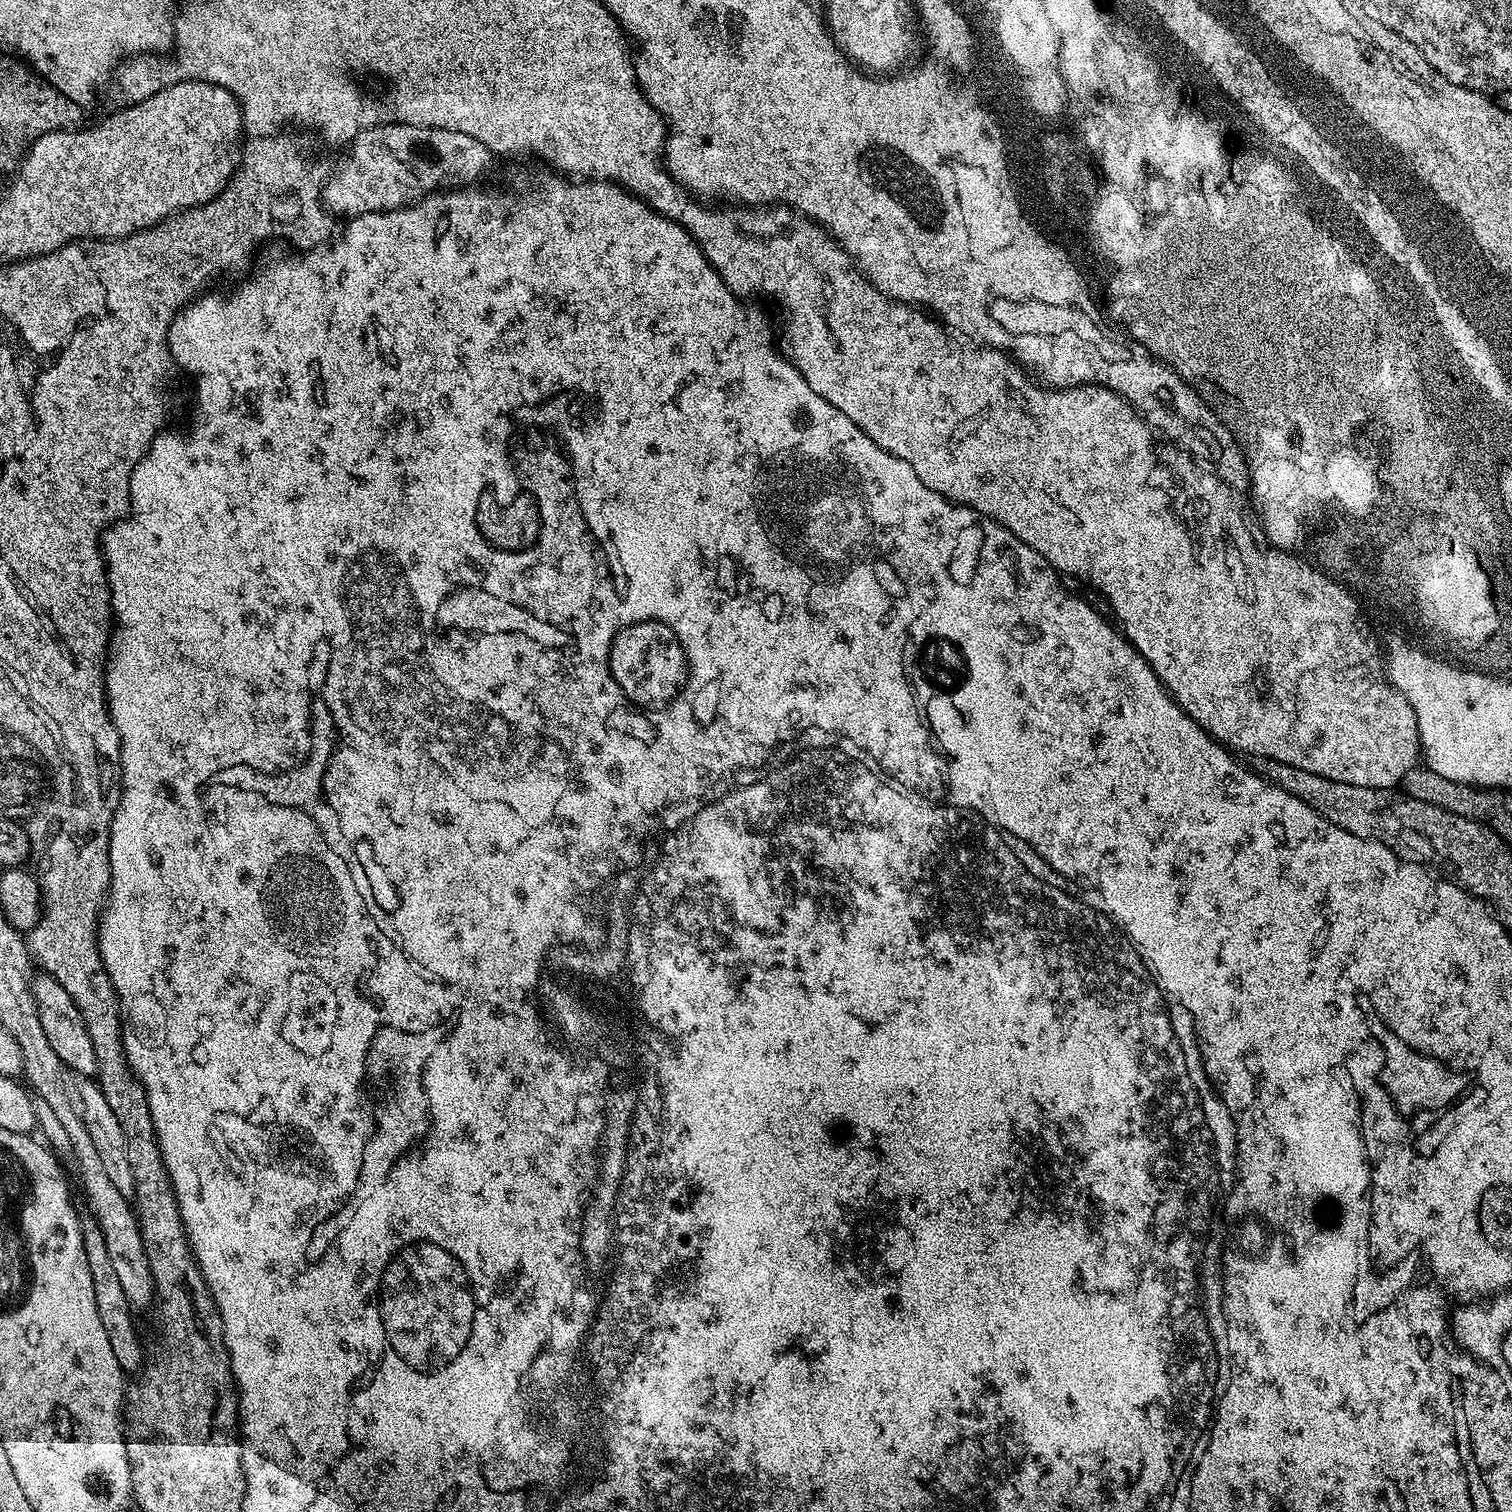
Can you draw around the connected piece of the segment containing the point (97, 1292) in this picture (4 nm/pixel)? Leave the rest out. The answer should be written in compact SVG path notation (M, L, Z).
M91 1214L80 1216L82 1244L86 1250L86 1262L90 1262L90 1282L94 1282L94 1306L98 1306L98 1319L106 1329L106 1338L110 1338L110 1347L114 1350L114 1358L118 1358L118 1366L126 1374L139 1373L145 1367L144 1346L140 1342L140 1332L136 1329L134 1309L126 1298L126 1290L122 1290L118 1273L110 1263L110 1253L106 1251L106 1238L102 1238L102 1230Z

